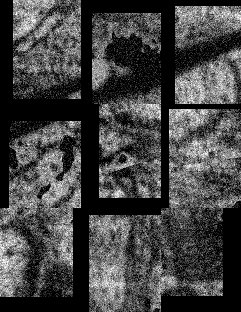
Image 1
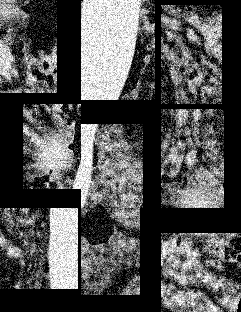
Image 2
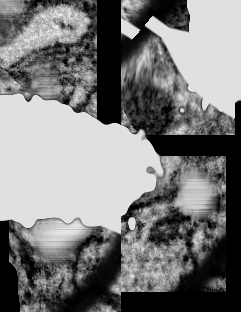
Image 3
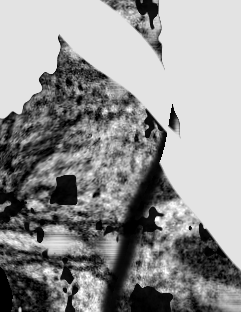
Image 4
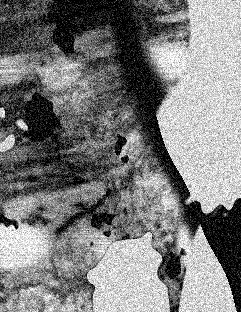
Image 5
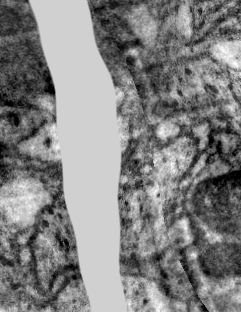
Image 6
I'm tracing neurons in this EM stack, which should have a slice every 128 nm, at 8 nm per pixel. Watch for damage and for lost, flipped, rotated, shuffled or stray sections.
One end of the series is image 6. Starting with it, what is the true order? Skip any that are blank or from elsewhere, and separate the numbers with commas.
6, 5, 3, 4, 1, 2

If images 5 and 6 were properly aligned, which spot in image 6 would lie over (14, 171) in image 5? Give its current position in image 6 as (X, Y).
(5, 155)

